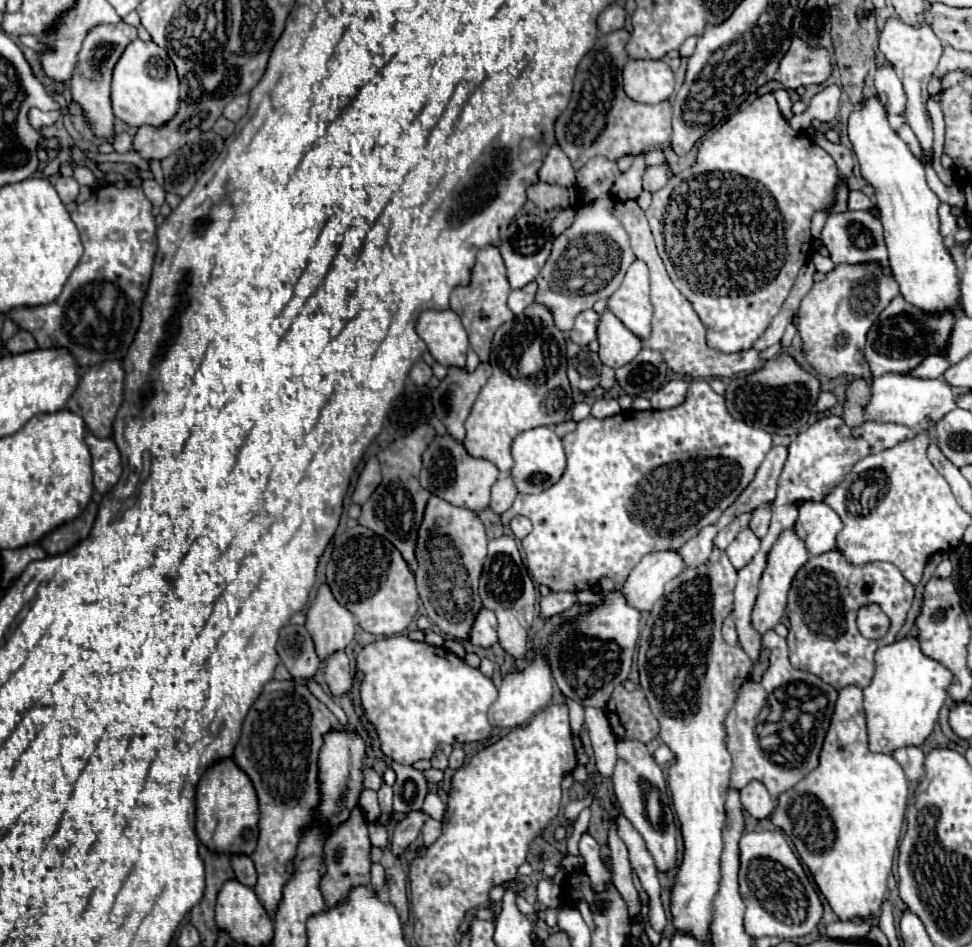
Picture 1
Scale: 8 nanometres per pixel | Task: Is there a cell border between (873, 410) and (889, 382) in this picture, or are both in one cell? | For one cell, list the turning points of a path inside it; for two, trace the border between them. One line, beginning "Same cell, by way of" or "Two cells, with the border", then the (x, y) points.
Same cell, by way of (882, 405)

